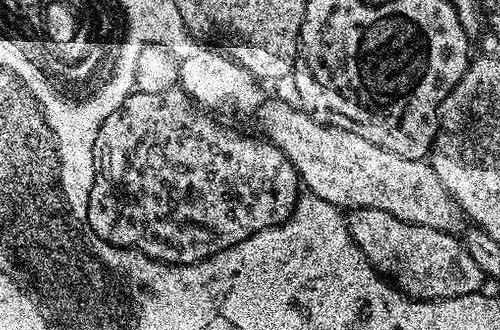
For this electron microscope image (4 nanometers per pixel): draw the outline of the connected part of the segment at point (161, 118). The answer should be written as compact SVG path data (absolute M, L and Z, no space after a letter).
M179 87L166 90L162 94L144 94L132 91L128 98L121 100L116 110L106 115L102 127L98 131L96 140L96 164L92 179L92 194L88 204L88 225L106 243L117 245L123 249L136 249L152 257L156 261L164 261L167 265L193 265L199 261L205 261L218 251L226 251L242 239L254 235L263 229L269 229L275 225L283 225L292 213L292 209L298 200L298 176L290 159L265 139L254 141L250 137L242 137L223 129L216 121L211 121L205 110L197 107L192 98Z

